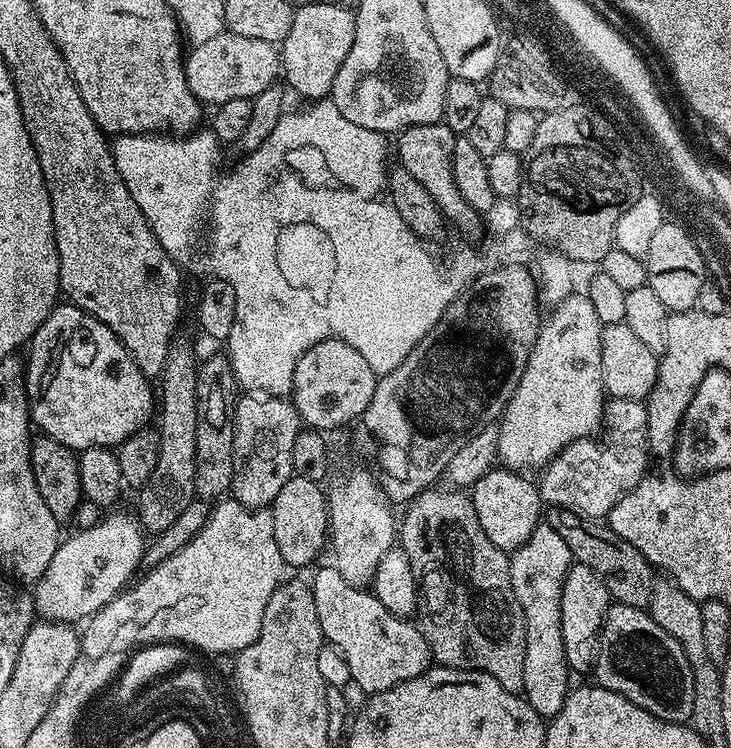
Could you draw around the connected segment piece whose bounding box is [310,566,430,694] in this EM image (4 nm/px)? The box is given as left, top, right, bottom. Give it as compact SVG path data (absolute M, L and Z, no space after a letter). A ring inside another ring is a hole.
M335 566L311 577L310 587L325 641L339 649L350 666L352 680L370 694L390 690L430 667L430 653L419 627L411 619L396 616L371 591L350 586Z

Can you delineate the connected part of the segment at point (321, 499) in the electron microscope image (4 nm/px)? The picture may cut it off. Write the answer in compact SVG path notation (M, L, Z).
M293 475L291 480L278 490L278 498L271 506L272 525L274 526L274 542L278 542L278 550L282 554L285 565L300 568L308 564L320 551L325 551L326 541L330 536L329 497L323 487L302 476Z

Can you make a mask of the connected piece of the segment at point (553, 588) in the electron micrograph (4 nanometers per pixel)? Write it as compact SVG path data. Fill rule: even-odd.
M546 522L537 524L530 538L510 556L510 582L526 618L526 678L523 697L542 718L551 718L562 710L570 695L570 669L566 646L562 642L562 590L573 566L570 546L562 542L558 530Z

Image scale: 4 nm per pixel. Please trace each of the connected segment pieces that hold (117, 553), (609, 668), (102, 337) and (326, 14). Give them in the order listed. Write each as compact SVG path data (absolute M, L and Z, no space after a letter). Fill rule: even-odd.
M115 512L105 515L93 528L80 528L77 536L67 537L50 558L44 577L35 581L34 608L45 621L66 625L76 622L72 620L83 621L109 604L137 575L136 567L141 567L146 549L146 533L135 515Z
M609 603L608 613L604 615L604 631L600 633L600 651L596 653L595 676L595 683L599 687L628 697L634 706L644 708L657 720L682 725L691 721L694 710L694 674L686 658L686 650L682 650L680 643L666 634L666 630L662 630L662 626L658 626L658 622L654 622L652 615L643 608Z
M63 302L45 315L40 328L32 335L26 367L24 391L28 394L28 414L43 435L62 442L73 450L112 448L141 431L154 416L149 377L132 360L132 355L117 336L89 312L71 302Z
M334 2L328 4L304 4L292 13L290 34L282 45L282 76L288 79L287 87L300 96L324 98L331 93L334 78L350 54L350 46L356 37L356 14Z

